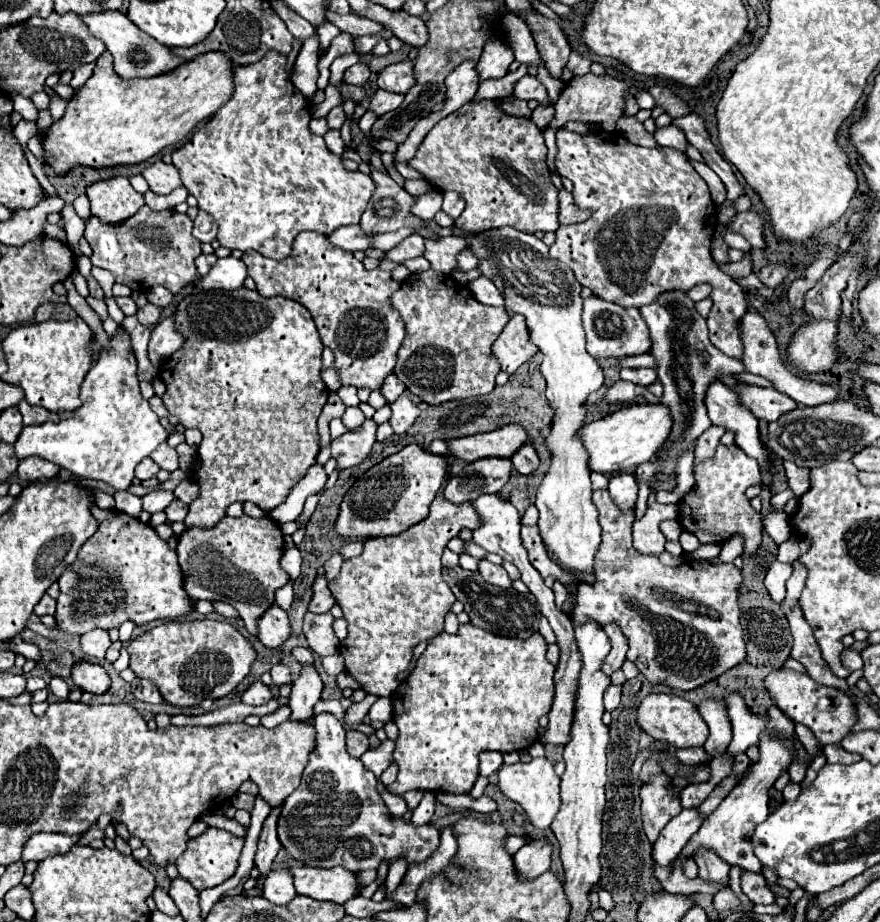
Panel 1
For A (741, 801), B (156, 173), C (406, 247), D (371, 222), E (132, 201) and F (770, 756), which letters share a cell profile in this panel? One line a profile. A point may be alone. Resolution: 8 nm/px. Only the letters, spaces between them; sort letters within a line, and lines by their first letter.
A F
B
C
D
E

